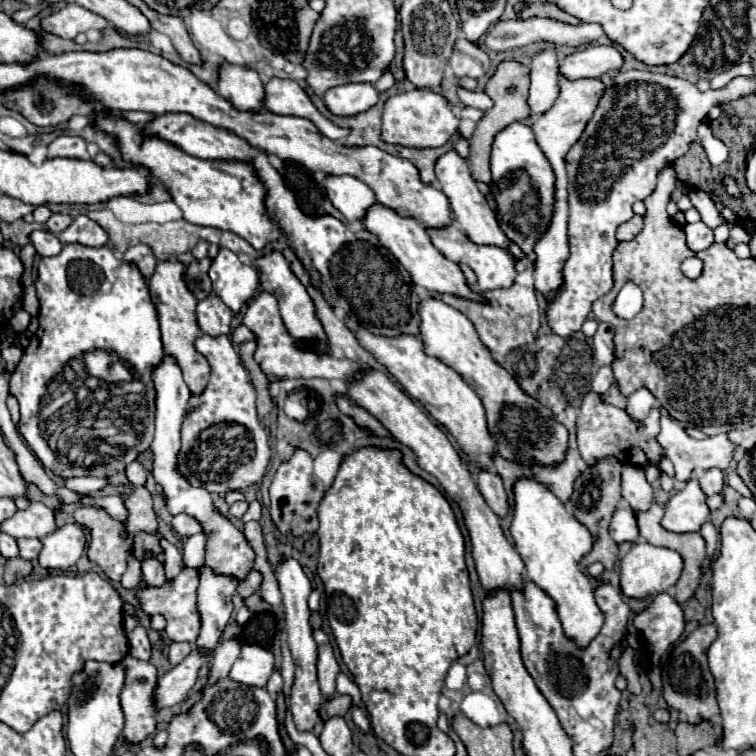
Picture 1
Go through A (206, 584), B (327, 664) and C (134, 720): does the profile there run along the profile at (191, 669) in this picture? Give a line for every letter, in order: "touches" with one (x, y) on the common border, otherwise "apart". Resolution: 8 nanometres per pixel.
A: touches (203, 649)
B: apart
C: touches (154, 694)

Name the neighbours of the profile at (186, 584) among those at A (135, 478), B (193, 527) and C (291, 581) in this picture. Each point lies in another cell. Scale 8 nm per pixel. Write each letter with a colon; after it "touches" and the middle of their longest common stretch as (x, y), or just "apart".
A: apart
B: apart
C: apart

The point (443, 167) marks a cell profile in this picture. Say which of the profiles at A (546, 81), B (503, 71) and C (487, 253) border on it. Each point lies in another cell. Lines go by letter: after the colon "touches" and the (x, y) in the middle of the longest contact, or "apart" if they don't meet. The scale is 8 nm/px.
A: apart
B: touches (470, 170)
C: touches (484, 245)

